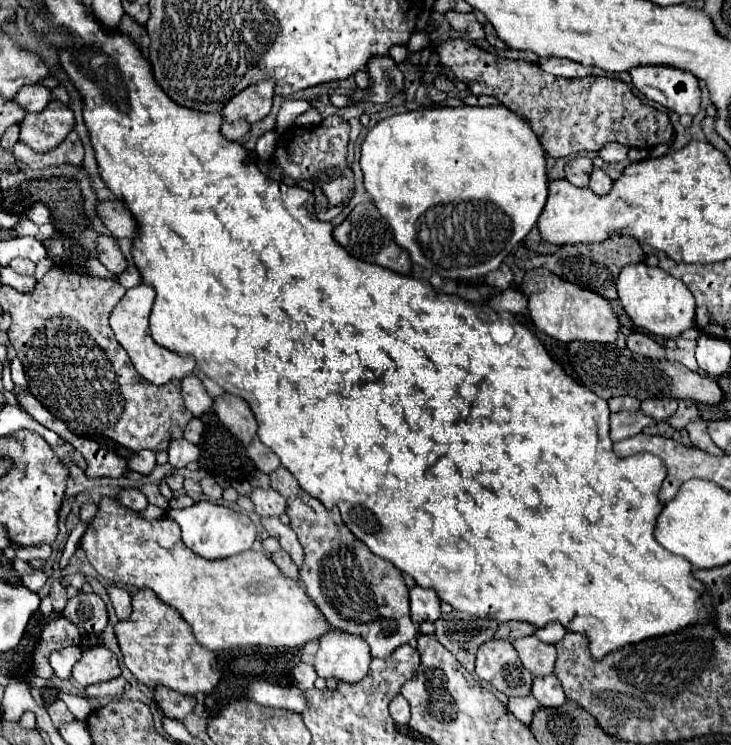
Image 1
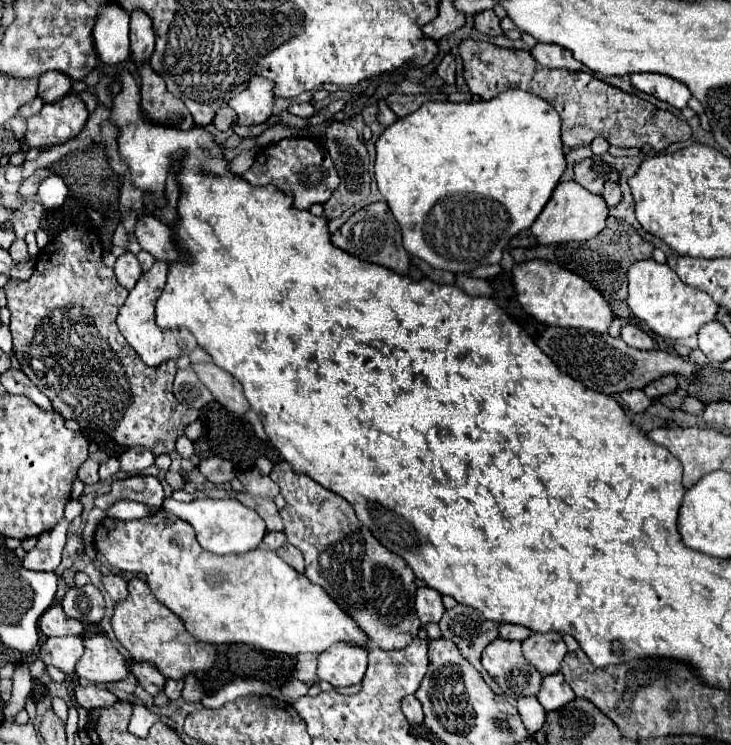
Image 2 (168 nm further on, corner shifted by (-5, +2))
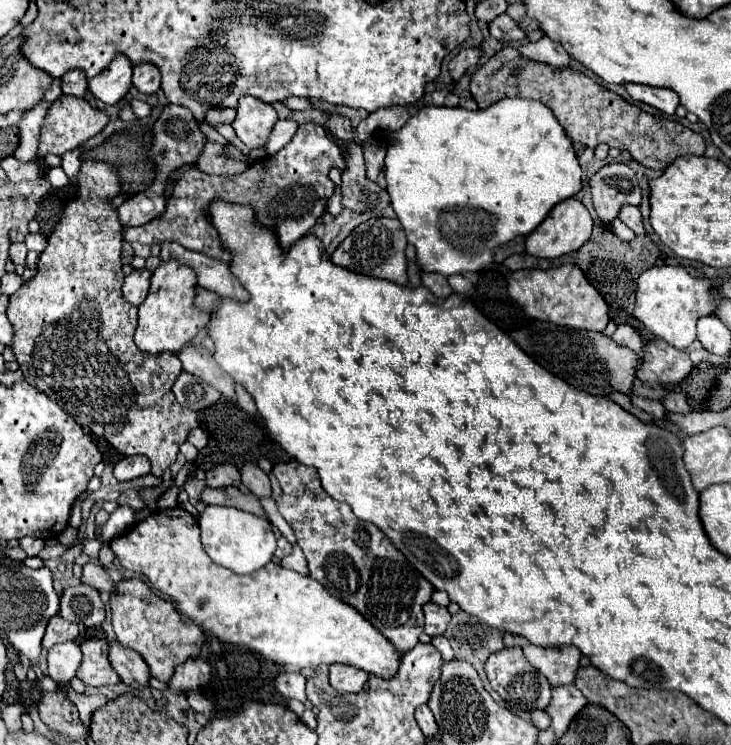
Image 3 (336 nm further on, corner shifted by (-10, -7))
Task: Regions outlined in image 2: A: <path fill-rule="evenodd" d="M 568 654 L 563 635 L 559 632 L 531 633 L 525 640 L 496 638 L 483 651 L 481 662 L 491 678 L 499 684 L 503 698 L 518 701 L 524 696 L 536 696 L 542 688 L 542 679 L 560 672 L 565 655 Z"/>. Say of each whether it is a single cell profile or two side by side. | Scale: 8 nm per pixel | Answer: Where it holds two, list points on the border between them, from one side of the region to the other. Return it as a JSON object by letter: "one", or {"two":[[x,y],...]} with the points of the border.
{"A":{"two":[[522,641],[522,655],[543,676]]}}

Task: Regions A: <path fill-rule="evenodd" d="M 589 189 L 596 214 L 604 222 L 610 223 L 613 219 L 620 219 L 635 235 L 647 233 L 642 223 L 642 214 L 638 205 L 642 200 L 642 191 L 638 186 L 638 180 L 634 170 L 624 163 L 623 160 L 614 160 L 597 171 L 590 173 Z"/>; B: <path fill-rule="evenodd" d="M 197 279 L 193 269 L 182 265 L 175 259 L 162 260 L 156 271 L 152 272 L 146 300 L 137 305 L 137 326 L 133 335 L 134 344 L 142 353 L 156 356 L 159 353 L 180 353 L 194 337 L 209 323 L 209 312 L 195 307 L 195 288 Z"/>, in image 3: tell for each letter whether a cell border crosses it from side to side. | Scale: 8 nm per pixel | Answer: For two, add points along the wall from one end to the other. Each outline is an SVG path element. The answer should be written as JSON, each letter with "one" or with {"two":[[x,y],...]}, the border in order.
{"A":{"two":[[637,206],[629,203],[625,204],[619,210],[618,217]]},"B":"one"}

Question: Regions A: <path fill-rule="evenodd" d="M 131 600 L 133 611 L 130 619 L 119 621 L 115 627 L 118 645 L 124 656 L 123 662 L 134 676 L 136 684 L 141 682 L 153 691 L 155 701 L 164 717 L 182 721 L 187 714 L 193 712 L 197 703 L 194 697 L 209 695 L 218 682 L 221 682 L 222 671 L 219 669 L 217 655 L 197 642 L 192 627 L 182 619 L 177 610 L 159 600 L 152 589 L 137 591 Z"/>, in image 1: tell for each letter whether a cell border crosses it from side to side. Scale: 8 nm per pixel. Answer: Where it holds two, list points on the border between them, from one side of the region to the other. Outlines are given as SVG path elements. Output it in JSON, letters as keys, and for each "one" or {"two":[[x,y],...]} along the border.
{"A":{"two":[[153,691],[159,685],[164,685],[193,697]]}}

